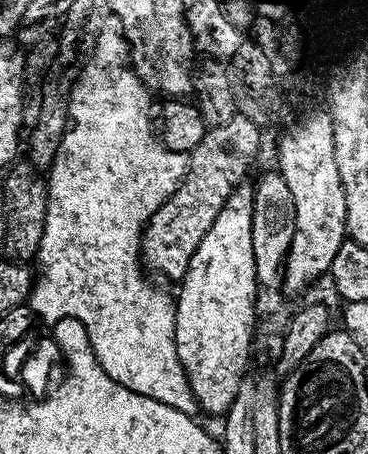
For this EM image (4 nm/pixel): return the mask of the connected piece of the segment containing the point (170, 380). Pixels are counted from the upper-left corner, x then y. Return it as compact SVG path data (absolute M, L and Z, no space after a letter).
M114 30L105 31L94 48L96 64L100 67L98 79L87 85L86 95L74 112L72 125L55 156L54 165L48 170L48 216L44 222L44 240L40 240L34 289L30 292L28 305L47 324L59 322L61 318L80 320L88 332L88 340L92 344L92 352L96 352L100 368L104 368L116 384L194 416L200 407L190 391L176 352L175 299L171 291L169 294L158 286L150 286L140 261L146 225L156 210L176 192L186 176L188 162L175 150L167 150L159 135L158 138L154 135L154 122L148 110L148 90L137 72L126 66L130 46L125 35Z

